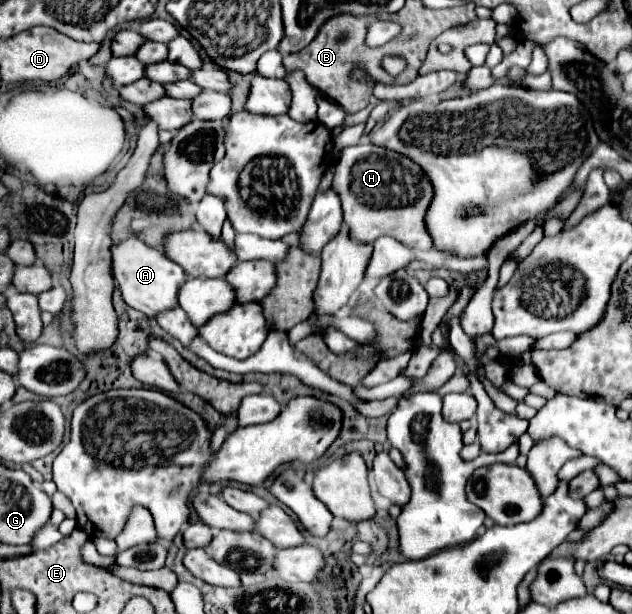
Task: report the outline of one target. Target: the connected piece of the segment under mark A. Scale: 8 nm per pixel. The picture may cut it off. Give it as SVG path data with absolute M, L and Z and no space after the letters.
M138 238L112 246L112 268L126 304L140 310L148 318L156 318L158 314L176 308L178 290L188 280L188 274L176 262L172 262L164 252L146 246Z

